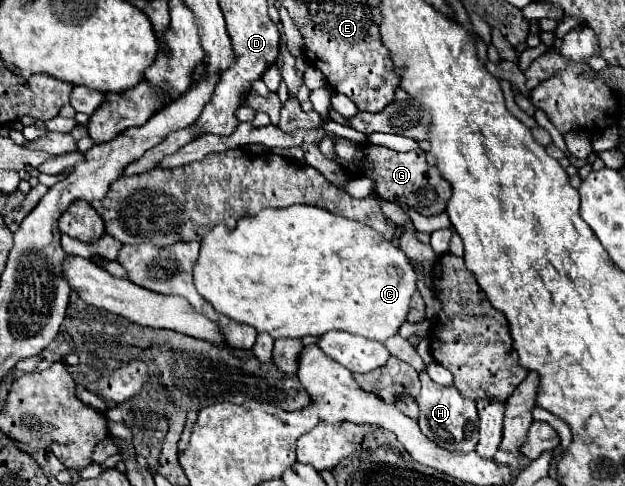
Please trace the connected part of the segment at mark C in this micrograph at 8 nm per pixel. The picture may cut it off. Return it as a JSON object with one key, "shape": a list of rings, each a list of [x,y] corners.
{"shape":[[[290,205],[288,209],[262,209],[254,217],[240,219],[234,229],[216,225],[208,231],[200,241],[194,287],[220,315],[252,325],[258,333],[268,333],[274,339],[348,331],[366,339],[386,341],[406,321],[410,299],[416,291],[416,273],[406,253],[374,229],[314,205]]]}

